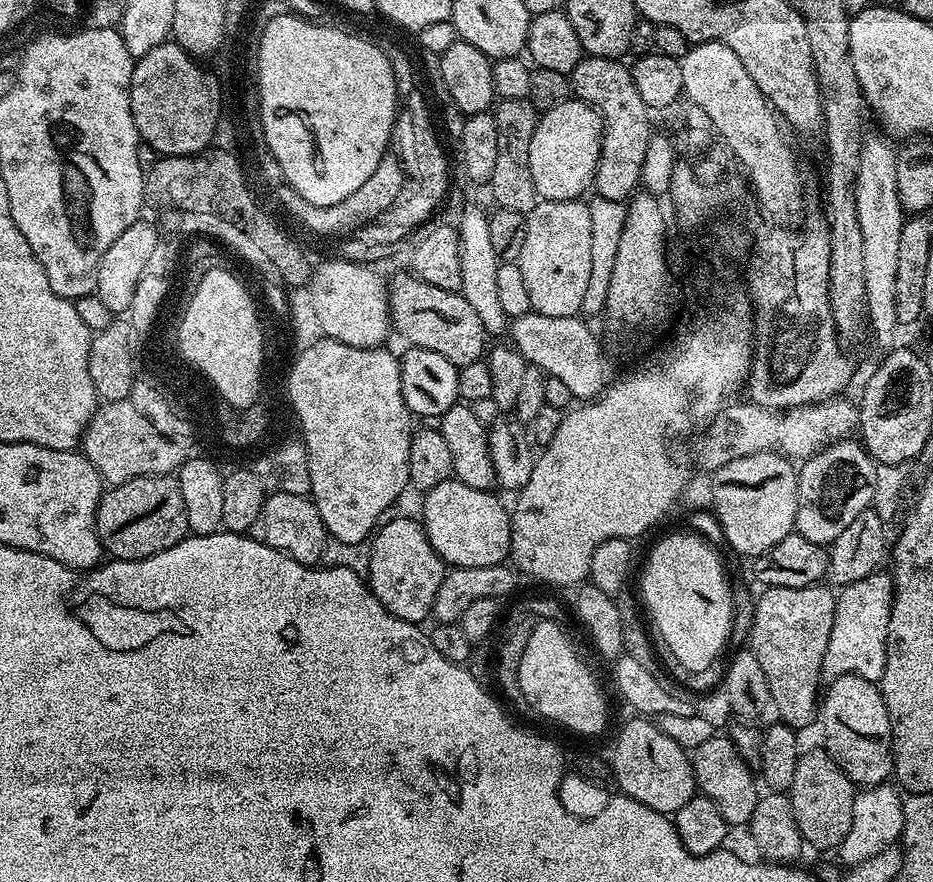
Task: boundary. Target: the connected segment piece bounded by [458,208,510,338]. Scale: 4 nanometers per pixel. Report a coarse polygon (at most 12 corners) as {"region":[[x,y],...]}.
{"region":[[489,213],[460,216],[462,282],[492,338],[509,331],[498,294]]}

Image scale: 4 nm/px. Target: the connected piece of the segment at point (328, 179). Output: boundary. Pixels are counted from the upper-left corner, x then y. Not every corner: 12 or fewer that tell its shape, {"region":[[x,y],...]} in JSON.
{"region":[[296,15],[258,50],[264,148],[314,206],[398,113],[384,50]]}

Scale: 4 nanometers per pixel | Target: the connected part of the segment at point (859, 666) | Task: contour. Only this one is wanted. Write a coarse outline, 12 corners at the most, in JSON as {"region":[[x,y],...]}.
{"region":[[894,580],[835,593],[823,675],[884,677]]}

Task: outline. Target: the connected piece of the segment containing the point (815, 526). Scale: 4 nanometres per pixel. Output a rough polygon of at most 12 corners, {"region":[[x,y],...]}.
{"region":[[852,438],[798,468],[795,531],[831,546],[875,494]]}

